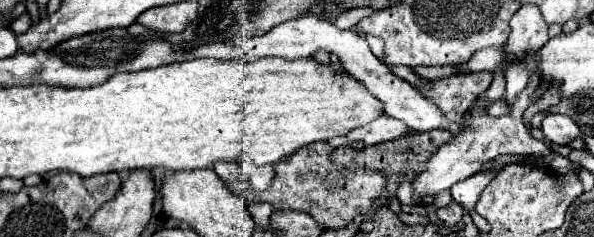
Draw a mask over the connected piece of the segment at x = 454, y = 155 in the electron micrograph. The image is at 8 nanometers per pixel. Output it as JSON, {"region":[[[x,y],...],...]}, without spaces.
{"region":[[[494,77],[490,89],[468,111],[468,115],[466,115],[468,129],[464,129],[464,133],[460,137],[454,137],[452,143],[442,145],[438,149],[438,153],[434,157],[430,157],[430,161],[426,163],[426,169],[412,183],[414,185],[414,197],[418,203],[424,195],[438,195],[438,193],[450,189],[452,185],[476,175],[484,163],[488,163],[500,155],[534,155],[534,157],[556,155],[556,151],[552,151],[544,141],[532,137],[528,133],[526,125],[522,123],[522,113],[528,107],[528,101],[524,101],[524,97],[520,97],[520,101],[516,101],[516,105],[510,107],[510,115],[506,115],[506,117],[486,115],[484,107],[494,103],[494,101],[504,101],[504,83],[500,81],[500,77]]]}

